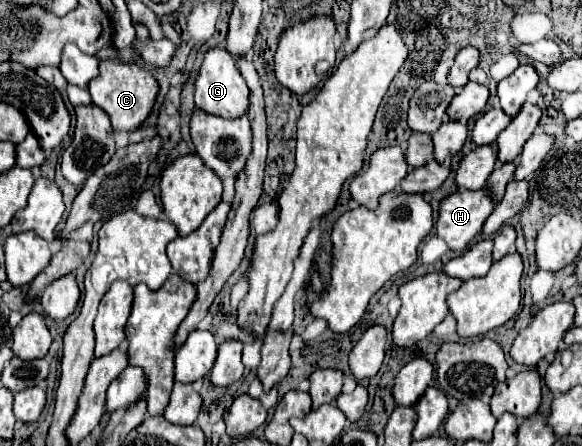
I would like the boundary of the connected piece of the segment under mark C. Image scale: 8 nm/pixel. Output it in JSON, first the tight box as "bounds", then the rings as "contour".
{"bounds":[88,60,158,132],"contour":[[[102,60],[100,76],[88,84],[88,92],[92,96],[92,102],[110,116],[112,128],[116,132],[132,132],[140,128],[150,116],[158,96],[158,82],[148,70],[140,68],[140,64],[130,64],[120,60]]]}

